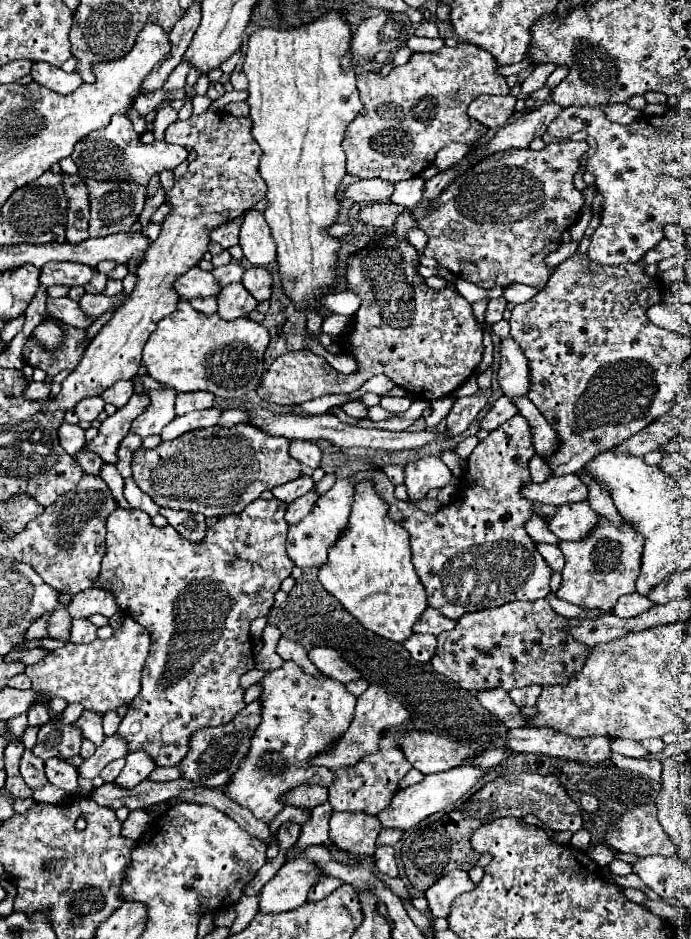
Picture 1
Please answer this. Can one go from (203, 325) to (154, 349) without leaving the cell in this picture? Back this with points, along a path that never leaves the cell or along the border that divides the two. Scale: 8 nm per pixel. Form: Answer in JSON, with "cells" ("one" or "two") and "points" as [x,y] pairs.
{"cells":"one","points":[[185,346]]}

